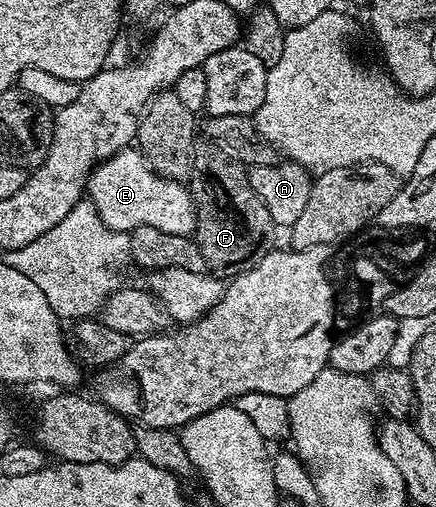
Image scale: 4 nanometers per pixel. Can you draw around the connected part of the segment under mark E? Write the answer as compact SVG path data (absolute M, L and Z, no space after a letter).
M134 147L121 149L95 168L88 182L88 200L102 222L118 233L129 233L136 227L156 227L158 231L168 231L168 235L184 237L194 231L194 201L190 198L189 188L181 181L173 181L155 173L146 162L146 156Z

